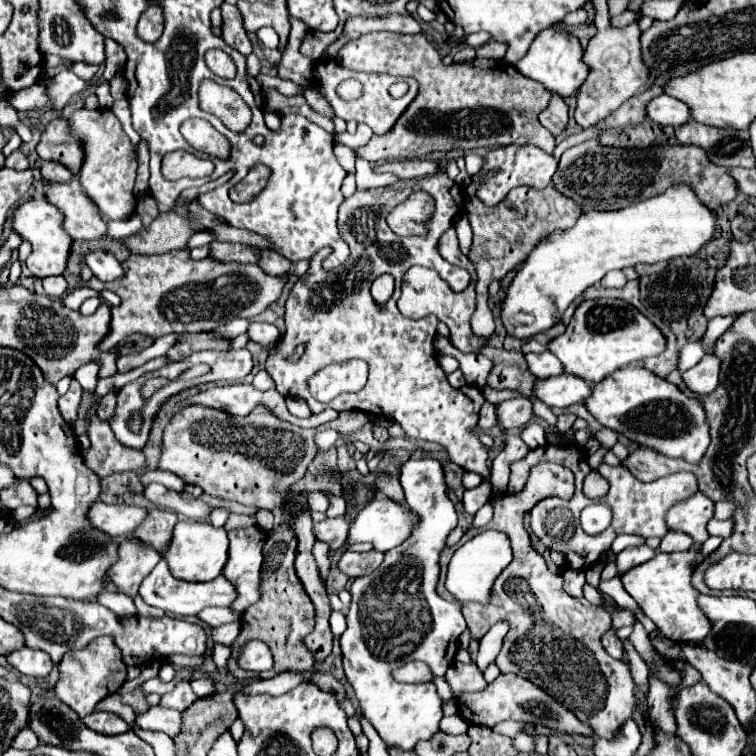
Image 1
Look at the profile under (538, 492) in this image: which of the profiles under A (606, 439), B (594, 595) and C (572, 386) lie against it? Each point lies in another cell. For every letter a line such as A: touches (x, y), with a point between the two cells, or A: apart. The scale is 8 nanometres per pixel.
A: apart
B: touches (590, 603)
C: apart

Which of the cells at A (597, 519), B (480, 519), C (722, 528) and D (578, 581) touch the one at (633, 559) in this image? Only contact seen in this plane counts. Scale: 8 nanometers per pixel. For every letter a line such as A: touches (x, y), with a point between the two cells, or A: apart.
A: apart
B: apart
C: apart
D: apart

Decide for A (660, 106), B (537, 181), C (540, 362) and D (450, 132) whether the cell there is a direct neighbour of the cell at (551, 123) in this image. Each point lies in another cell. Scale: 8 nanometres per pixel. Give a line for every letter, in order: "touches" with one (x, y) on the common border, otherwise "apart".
A: apart
B: apart
C: apart
D: touches (539, 119)

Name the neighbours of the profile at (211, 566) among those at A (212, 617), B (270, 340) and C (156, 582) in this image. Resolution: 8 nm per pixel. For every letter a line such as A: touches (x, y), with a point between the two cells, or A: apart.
A: apart
B: apart
C: touches (184, 578)

